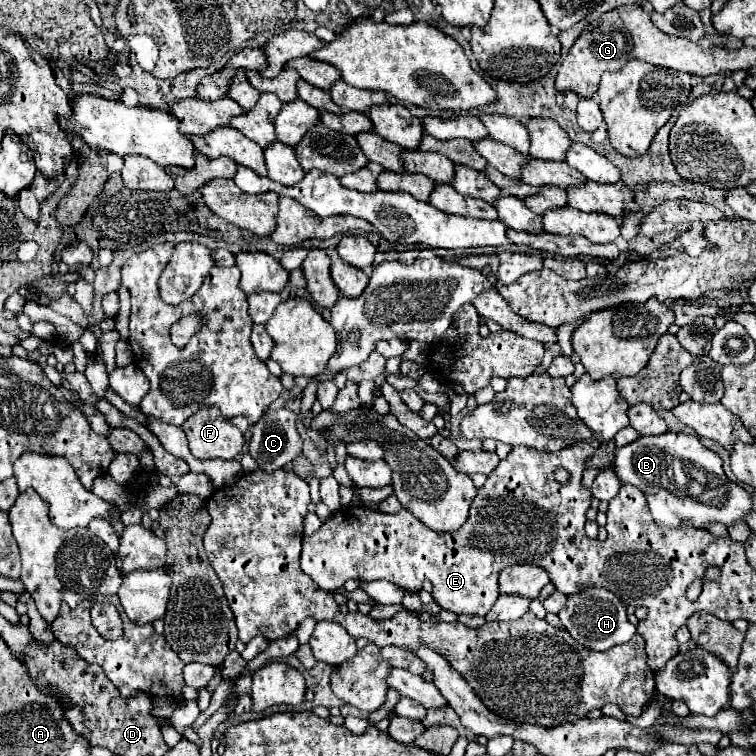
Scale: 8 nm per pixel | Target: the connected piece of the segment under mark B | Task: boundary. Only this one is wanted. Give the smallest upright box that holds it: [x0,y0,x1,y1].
[615,431,751,529]

